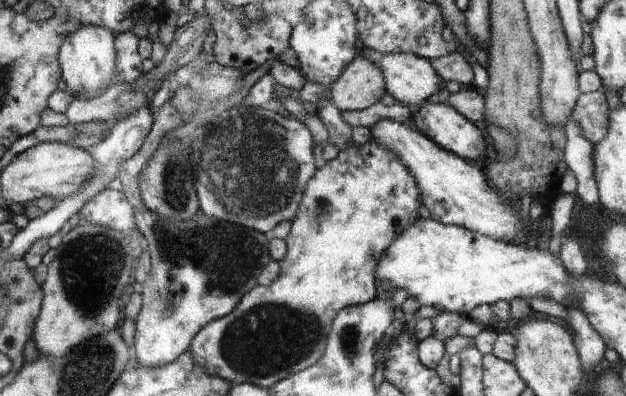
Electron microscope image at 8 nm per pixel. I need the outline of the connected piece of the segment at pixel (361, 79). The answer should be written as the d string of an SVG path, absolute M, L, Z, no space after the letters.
M356 56L340 75L340 78L330 86L332 102L342 112L344 110L365 110L380 100L384 90L383 69L370 59Z

